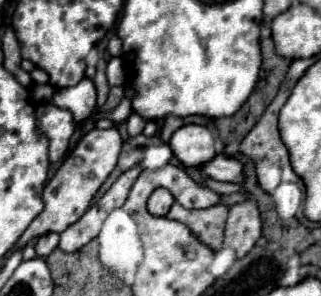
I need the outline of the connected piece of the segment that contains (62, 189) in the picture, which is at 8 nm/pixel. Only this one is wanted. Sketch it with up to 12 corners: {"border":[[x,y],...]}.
{"border":[[90,130],[48,180],[18,240],[64,232],[88,210],[122,148]]}

